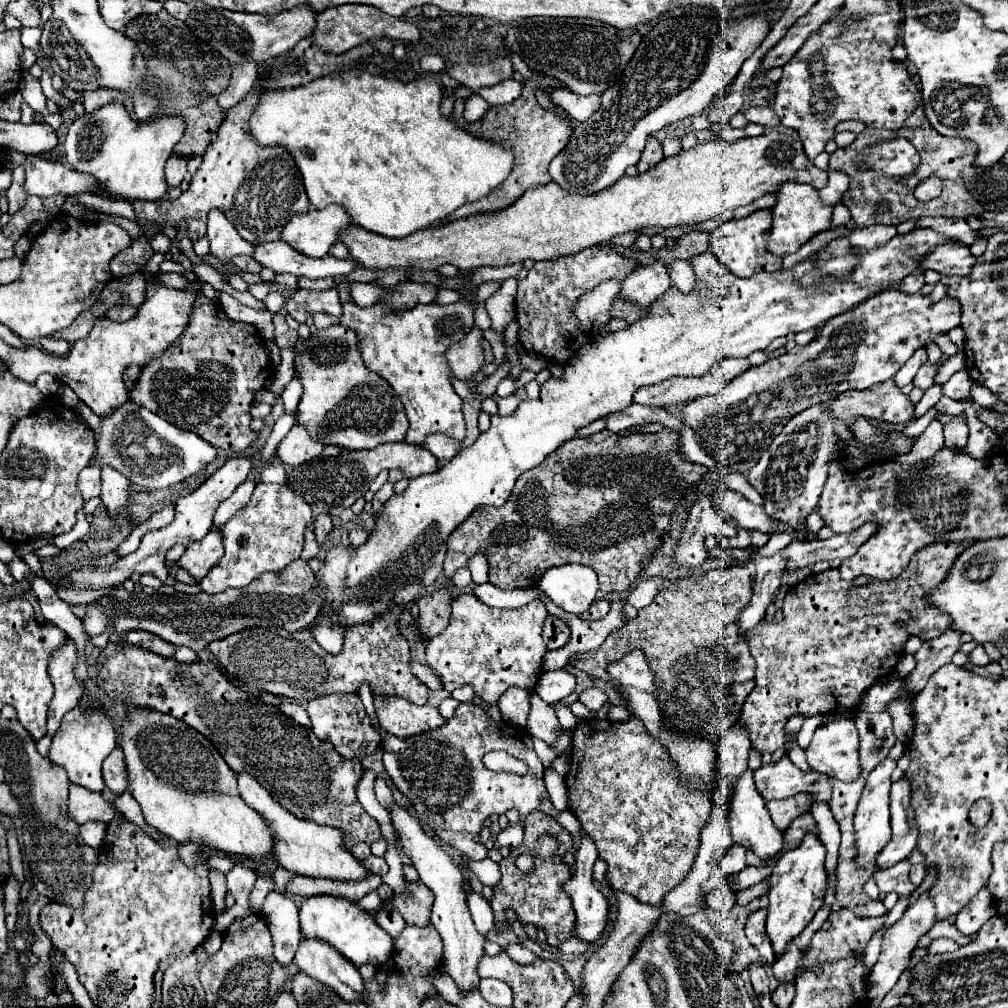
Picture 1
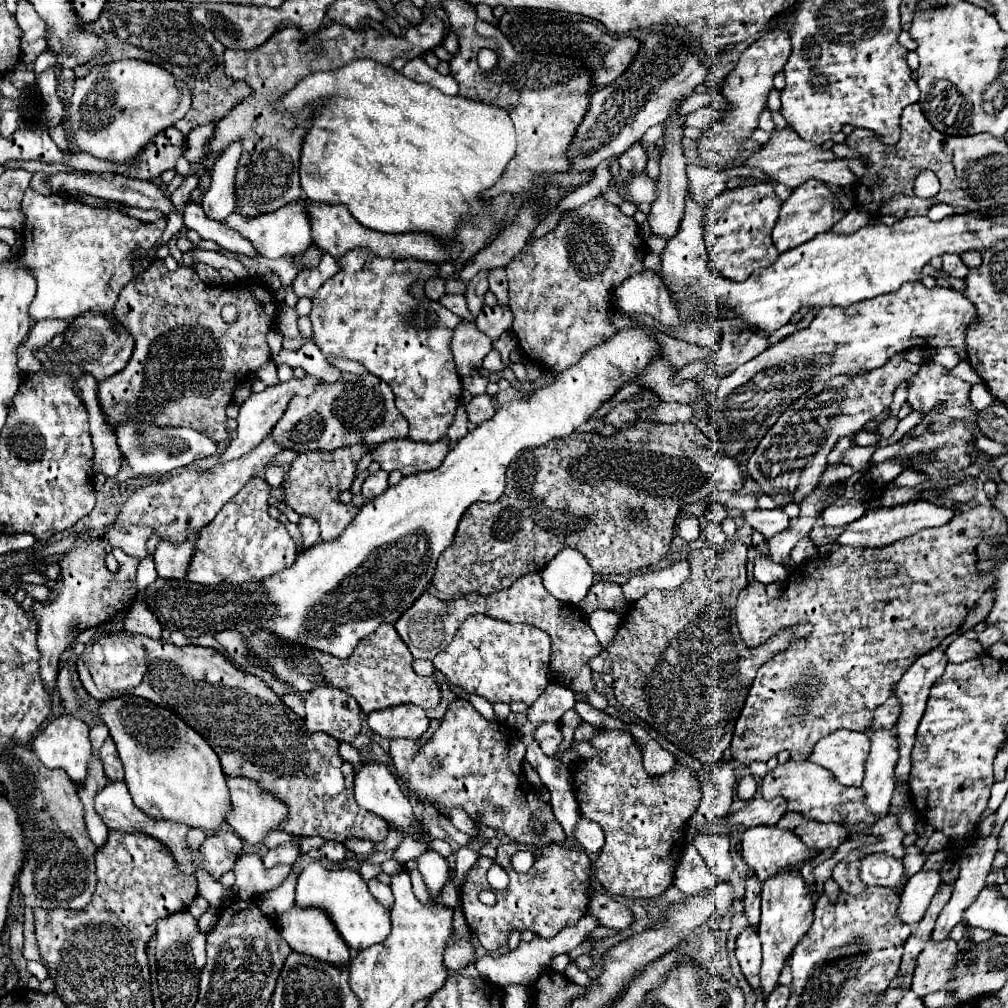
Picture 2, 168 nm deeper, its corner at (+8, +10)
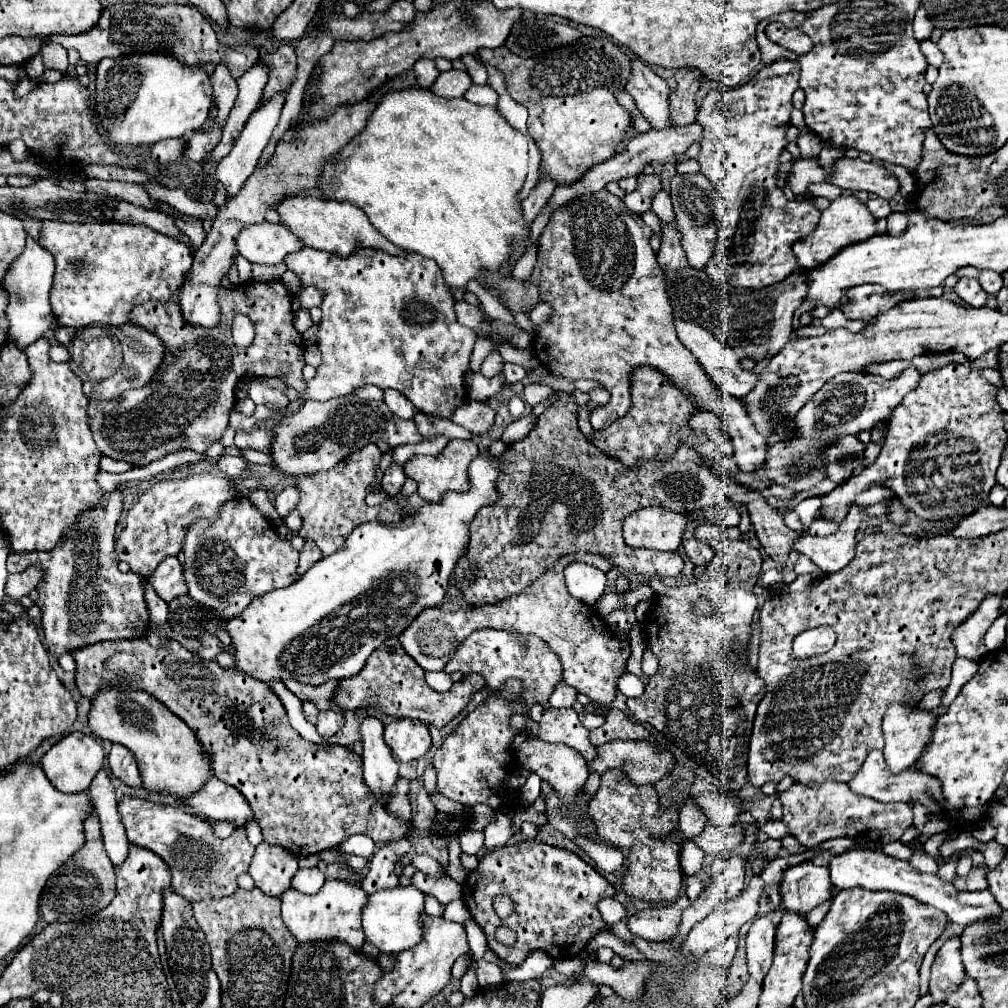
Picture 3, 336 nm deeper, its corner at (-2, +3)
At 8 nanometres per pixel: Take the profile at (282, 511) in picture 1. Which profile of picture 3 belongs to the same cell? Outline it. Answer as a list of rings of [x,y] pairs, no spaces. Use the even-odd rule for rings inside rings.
[[[245,497],[225,503],[217,523],[207,523],[207,519],[193,523],[179,557],[191,599],[211,607],[219,619],[231,619],[255,597],[291,585],[297,579],[299,561],[299,553],[291,543],[279,539],[269,521]]]

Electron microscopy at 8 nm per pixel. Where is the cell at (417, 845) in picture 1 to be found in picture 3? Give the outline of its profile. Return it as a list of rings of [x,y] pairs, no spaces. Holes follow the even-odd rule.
[[[367,715],[361,721],[363,777],[369,789],[373,791],[375,799],[385,805],[389,801],[387,791],[395,787],[399,773],[397,773],[397,761],[393,759],[391,749],[383,741],[383,729],[385,725],[373,715]]]

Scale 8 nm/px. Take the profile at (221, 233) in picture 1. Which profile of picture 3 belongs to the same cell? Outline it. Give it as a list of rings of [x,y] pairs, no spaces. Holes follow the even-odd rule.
[[[279,91],[279,95],[267,99],[267,103],[261,103],[261,107],[255,109],[255,113],[253,113],[253,115],[249,117],[249,121],[245,123],[245,127],[243,127],[243,131],[241,131],[241,135],[239,135],[239,139],[237,139],[233,151],[231,151],[223,161],[219,161],[219,165],[217,165],[217,169],[215,169],[215,175],[217,175],[217,179],[225,185],[229,197],[235,195],[235,193],[243,187],[243,183],[247,181],[247,177],[255,171],[255,165],[257,165],[257,161],[259,161],[259,157],[261,157],[265,145],[269,143],[273,129],[275,129],[277,123],[279,123],[279,115],[281,115],[281,109],[283,109],[283,105],[285,105],[285,97],[287,97],[287,91]]]

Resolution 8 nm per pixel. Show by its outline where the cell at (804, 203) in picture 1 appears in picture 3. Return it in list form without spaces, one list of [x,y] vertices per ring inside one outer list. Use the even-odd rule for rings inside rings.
[[[841,195],[835,201],[831,201],[831,205],[821,213],[819,227],[809,237],[793,245],[793,253],[805,269],[815,269],[819,267],[819,263],[827,263],[827,259],[835,255],[835,251],[847,247],[847,243],[861,243],[863,239],[871,239],[871,235],[877,235],[875,221],[877,219],[869,213],[865,203],[859,203],[857,197]]]

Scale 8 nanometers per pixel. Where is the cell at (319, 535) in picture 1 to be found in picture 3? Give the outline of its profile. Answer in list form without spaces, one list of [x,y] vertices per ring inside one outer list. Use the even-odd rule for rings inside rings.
[[[305,543],[305,547],[301,549],[301,557],[299,557],[299,567],[297,567],[297,575],[303,575],[313,563],[317,563],[321,559],[321,551],[315,543]]]

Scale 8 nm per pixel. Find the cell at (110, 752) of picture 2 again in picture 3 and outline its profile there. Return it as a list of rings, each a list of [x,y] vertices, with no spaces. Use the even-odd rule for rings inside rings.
[[[113,745],[109,753],[109,769],[111,773],[121,779],[129,787],[141,787],[141,775],[137,771],[137,763],[133,753],[123,745]]]

